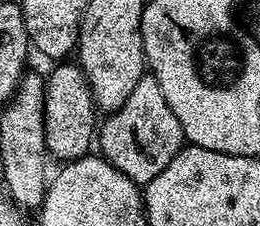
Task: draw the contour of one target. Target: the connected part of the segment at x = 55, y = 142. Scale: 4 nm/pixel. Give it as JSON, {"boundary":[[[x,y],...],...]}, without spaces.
{"boundary":[[[57,63],[45,77],[45,148],[50,158],[58,157],[58,162],[68,163],[90,152],[89,144],[94,144],[99,129],[99,108],[93,98],[92,87],[79,64]]]}

